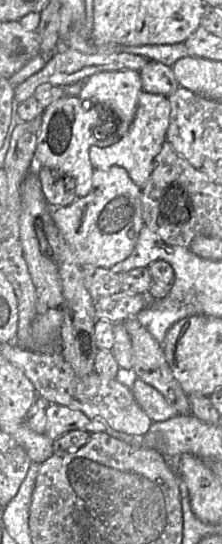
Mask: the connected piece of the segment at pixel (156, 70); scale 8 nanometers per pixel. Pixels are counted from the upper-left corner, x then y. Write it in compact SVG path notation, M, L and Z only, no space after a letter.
M149 60L139 74L147 93L168 97L180 87L172 68L157 61Z

